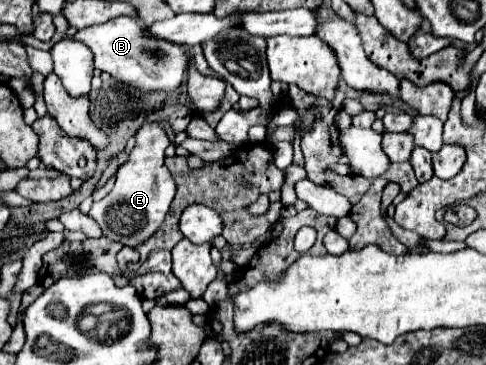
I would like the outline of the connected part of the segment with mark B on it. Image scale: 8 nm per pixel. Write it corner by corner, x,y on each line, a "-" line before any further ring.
117,17
103,25
81,29
73,35
73,39
83,41
83,45
91,49
97,69
143,93
175,91
189,67
189,55
183,45
171,45
161,39
145,37
145,29
133,17

